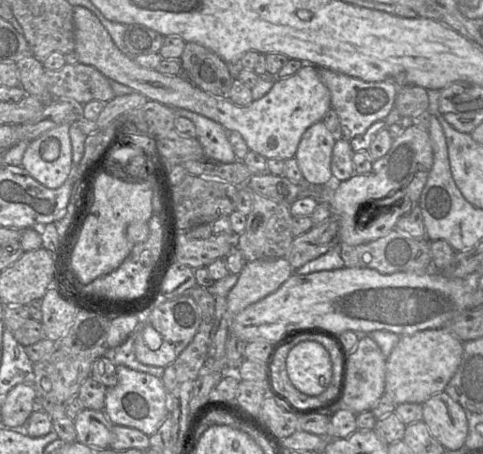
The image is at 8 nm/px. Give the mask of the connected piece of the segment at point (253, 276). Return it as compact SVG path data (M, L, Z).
M286 258L246 262L227 297L229 311L239 314L249 305L275 292L295 270Z

